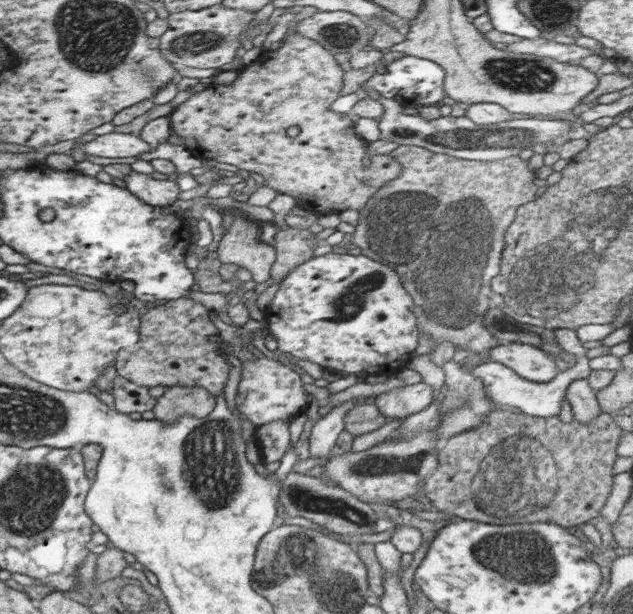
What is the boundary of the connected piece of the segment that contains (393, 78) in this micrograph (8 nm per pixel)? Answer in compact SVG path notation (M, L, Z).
M405 55L387 64L386 72L382 74L376 72L365 84L362 84L362 87L357 92L336 99L335 102L332 102L329 112L340 115L349 114L351 108L358 100L364 100L364 98L368 98L372 95L382 95L382 97L392 99L403 106L432 106L440 101L447 100L446 92L443 87L445 74L445 70L435 62L424 58Z

